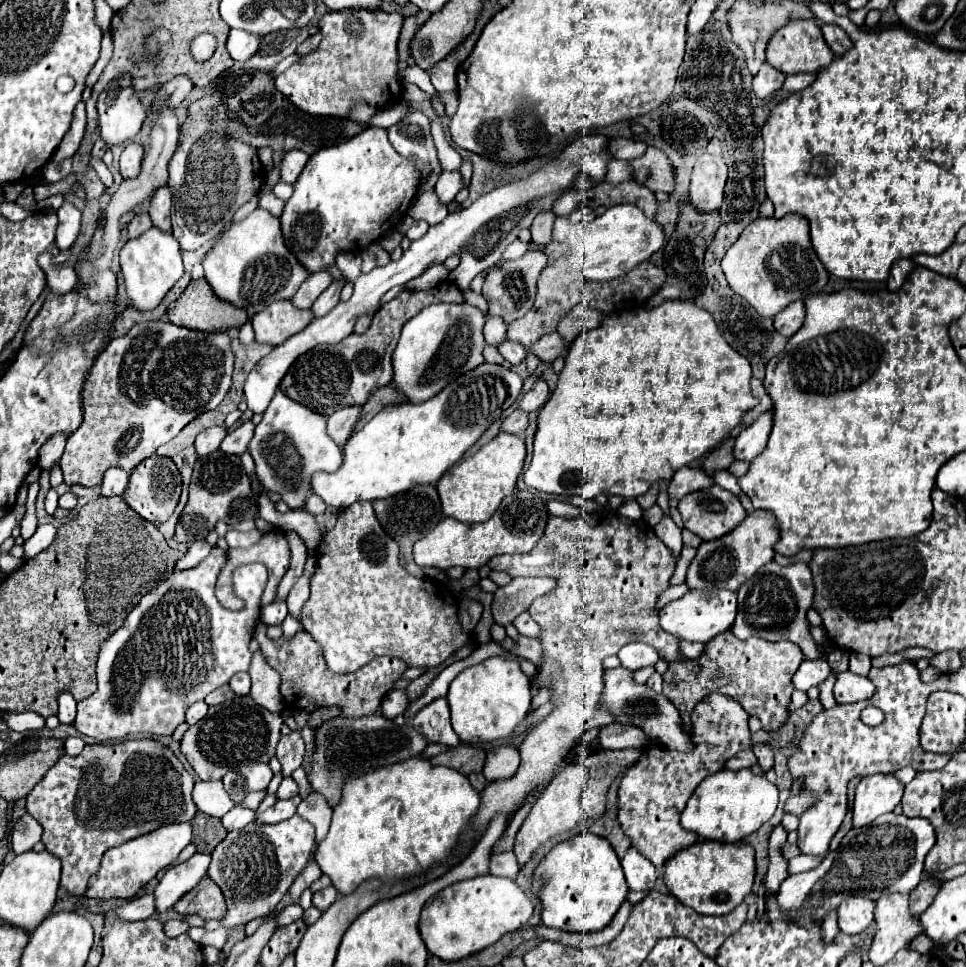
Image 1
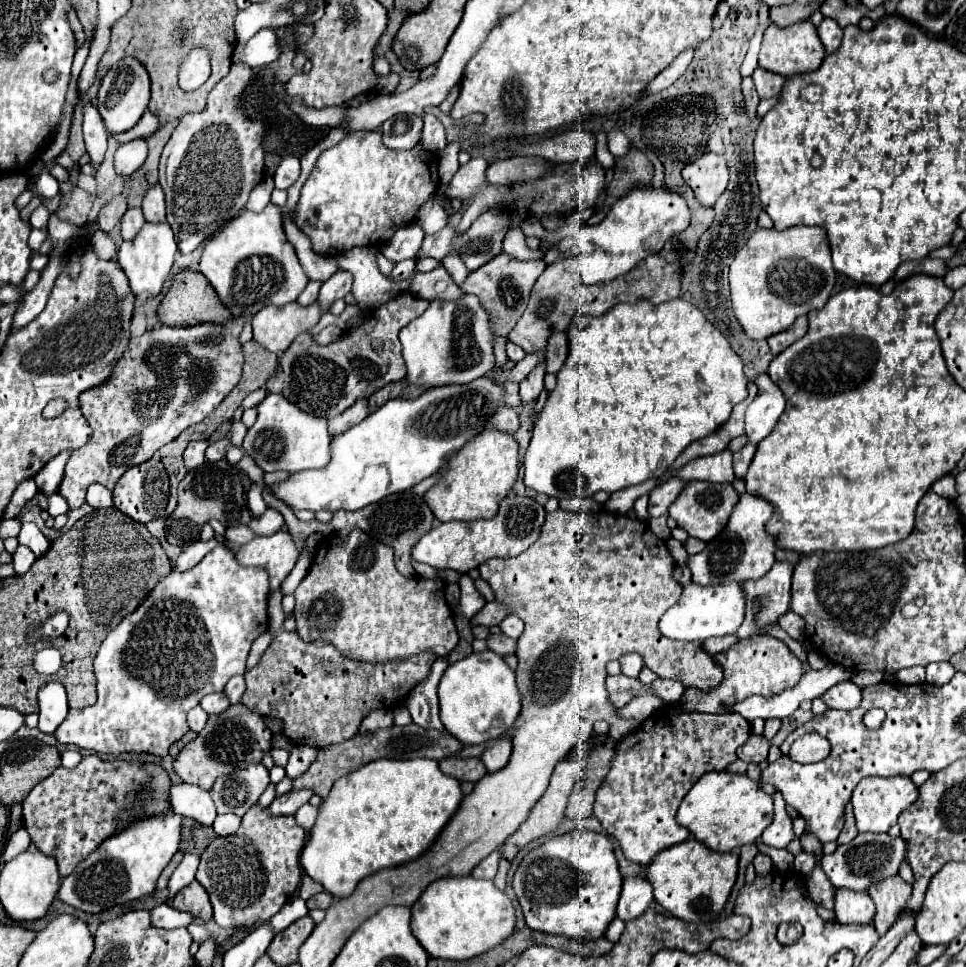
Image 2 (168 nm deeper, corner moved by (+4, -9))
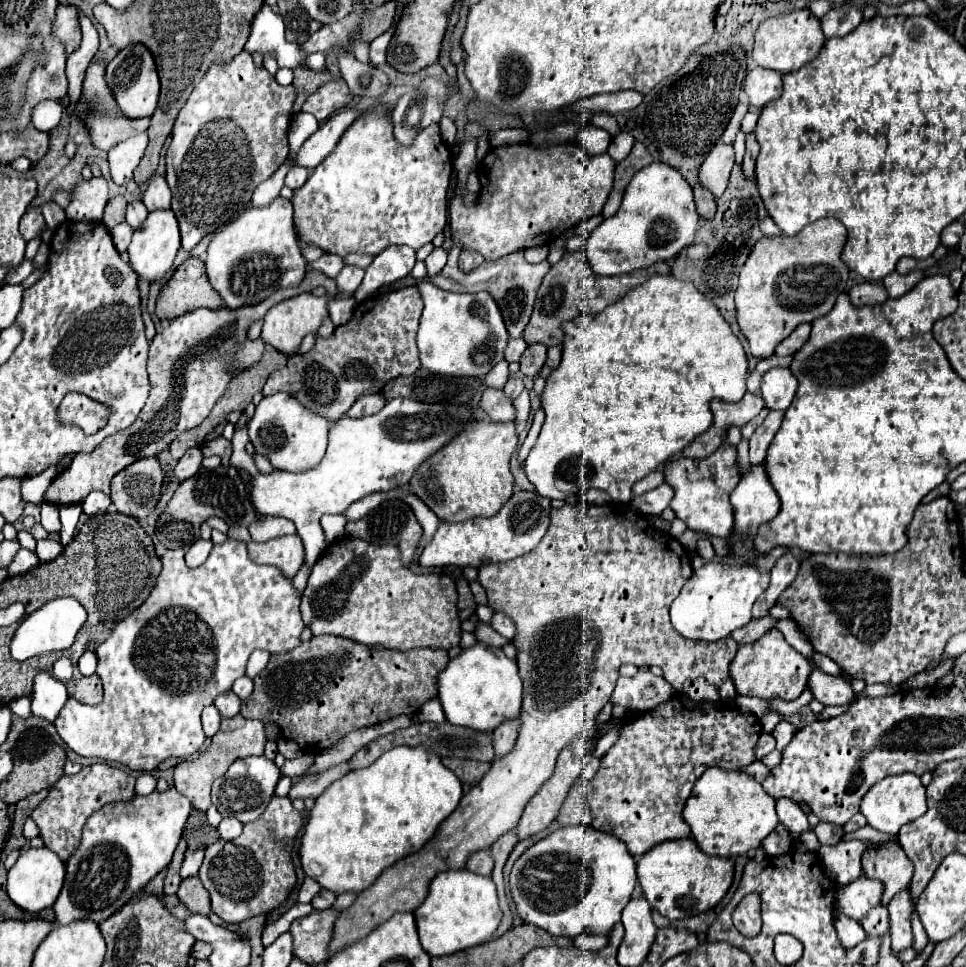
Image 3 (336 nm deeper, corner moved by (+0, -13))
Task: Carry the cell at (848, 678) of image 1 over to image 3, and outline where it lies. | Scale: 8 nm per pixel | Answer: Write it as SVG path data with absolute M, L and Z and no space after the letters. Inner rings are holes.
M818 667L810 673L808 689L812 691L814 699L818 699L824 705L846 705L854 699L854 691L846 677L826 675Z

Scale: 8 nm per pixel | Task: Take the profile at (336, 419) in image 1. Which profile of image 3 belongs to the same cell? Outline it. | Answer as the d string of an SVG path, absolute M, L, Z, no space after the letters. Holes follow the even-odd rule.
M374 393L374 395L364 395L360 397L350 409L348 409L348 417L364 417L364 415L374 415L376 411L380 411L386 405L386 399L382 397L382 393Z

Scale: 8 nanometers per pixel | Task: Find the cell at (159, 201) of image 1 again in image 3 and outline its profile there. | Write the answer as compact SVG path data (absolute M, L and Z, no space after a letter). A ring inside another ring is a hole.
M154 175L150 179L150 183L142 195L142 201L148 207L148 211L170 207L170 187L168 187L164 175Z

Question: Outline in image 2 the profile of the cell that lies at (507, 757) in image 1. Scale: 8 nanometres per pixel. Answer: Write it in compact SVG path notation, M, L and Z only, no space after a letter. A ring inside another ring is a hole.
M504 737L504 739L494 741L494 745L484 751L482 761L484 761L488 773L492 773L492 771L504 769L510 761L510 755L512 755L512 741Z

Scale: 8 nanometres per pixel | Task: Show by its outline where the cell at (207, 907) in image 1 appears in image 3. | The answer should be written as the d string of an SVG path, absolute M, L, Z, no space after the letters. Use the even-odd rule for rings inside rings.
M192 877L192 879L184 879L180 883L178 889L178 899L194 913L202 913L208 915L210 913L210 899L208 899L208 891L204 889L204 885L200 883L200 877Z

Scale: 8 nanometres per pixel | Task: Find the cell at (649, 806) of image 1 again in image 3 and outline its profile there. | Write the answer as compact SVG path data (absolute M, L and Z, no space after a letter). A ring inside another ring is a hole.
M684 693L660 703L652 711L642 713L634 721L622 725L618 741L600 759L598 773L584 785L584 799L592 811L592 827L608 831L626 843L626 849L638 857L650 847L690 835L690 827L682 817L686 799L692 793L696 779L708 767L742 769L754 757L756 741L762 733L762 723L752 713L738 711L732 703L698 703Z

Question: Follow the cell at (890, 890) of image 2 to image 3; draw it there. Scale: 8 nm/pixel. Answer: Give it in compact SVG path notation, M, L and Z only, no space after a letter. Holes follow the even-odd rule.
M878 843L876 849L868 849L862 855L864 873L872 879L880 879L884 883L884 897L882 903L888 905L888 899L910 885L914 865L904 853L904 849L896 843Z

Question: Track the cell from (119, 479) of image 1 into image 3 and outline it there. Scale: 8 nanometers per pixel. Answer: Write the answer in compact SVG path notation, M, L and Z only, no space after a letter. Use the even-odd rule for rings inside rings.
M92 491L86 499L84 499L84 503L82 503L82 511L86 513L86 515L94 515L94 513L98 513L98 511L106 511L108 507L110 507L110 497L108 495L104 495L102 491Z

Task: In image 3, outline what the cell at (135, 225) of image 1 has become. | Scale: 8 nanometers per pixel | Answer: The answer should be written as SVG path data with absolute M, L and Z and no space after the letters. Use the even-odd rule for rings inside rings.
M134 199L132 203L128 203L128 213L126 213L126 223L128 225L132 225L134 229L140 227L140 223L144 223L146 215L148 215L148 209L144 207L142 199Z

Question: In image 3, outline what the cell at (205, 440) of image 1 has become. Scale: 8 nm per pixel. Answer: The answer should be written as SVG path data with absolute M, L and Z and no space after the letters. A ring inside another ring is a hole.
M192 447L190 451L184 453L184 457L176 463L174 467L174 477L178 481L184 481L184 479L190 479L198 469L200 469L200 463L202 463L202 451L198 447Z

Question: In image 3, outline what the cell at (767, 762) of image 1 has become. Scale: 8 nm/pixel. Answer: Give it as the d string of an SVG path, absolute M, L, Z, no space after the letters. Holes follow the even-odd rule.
M762 733L760 739L758 739L758 745L756 745L756 757L762 759L762 757L768 755L774 747L776 747L776 739L774 739L770 733Z

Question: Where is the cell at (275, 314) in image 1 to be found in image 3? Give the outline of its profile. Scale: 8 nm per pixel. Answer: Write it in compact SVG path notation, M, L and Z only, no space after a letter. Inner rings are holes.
M300 293L296 297L290 297L290 299L284 299L284 301L276 303L264 315L264 327L262 327L264 343L270 343L272 347L276 347L278 351L284 351L286 355L296 353L300 341L308 333L316 333L318 327L322 325L322 319L328 315L326 303L328 303L328 297L316 297L312 293Z

